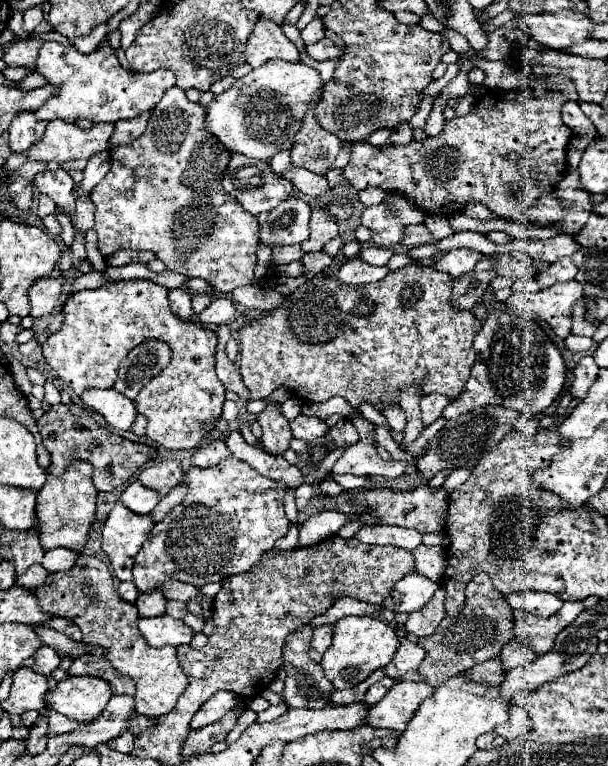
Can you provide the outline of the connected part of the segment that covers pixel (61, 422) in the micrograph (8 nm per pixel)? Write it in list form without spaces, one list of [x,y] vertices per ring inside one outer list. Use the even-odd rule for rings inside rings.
[[[77,404],[51,406],[37,420],[37,428],[43,436],[43,446],[51,454],[51,466],[45,472],[53,474],[53,476],[61,476],[73,460],[85,460],[93,466],[97,492],[111,492],[119,486],[127,486],[133,480],[133,476],[147,462],[157,458],[155,446],[131,442],[131,440],[115,434],[113,430],[99,426],[95,416],[91,416],[83,406],[77,406]]]

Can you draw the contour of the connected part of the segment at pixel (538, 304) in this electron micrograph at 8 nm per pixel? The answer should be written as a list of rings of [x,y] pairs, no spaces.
[[[571,280],[565,284],[555,284],[551,288],[539,290],[535,294],[513,292],[505,300],[505,308],[519,314],[537,314],[545,320],[555,336],[567,338],[569,332],[569,312],[573,308],[573,300],[581,300],[583,290],[581,284]]]

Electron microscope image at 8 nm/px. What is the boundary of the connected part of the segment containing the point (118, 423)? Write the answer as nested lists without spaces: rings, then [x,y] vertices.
[[[89,390],[85,396],[81,396],[83,404],[99,412],[107,424],[113,430],[131,430],[135,418],[137,418],[137,408],[135,402],[129,400],[127,396],[119,394],[117,390]]]

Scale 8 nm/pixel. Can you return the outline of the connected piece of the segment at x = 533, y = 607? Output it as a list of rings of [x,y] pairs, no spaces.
[[[511,592],[511,594],[505,594],[503,598],[511,608],[525,610],[541,618],[553,616],[553,612],[557,612],[557,608],[561,608],[563,604],[557,596],[547,592]]]

